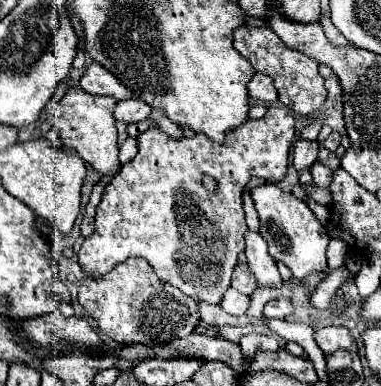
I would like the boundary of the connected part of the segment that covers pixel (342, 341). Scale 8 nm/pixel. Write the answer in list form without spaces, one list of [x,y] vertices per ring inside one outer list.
[[[329,325],[323,329],[315,331],[315,341],[321,347],[321,351],[325,355],[331,355],[339,349],[349,349],[349,351],[357,351],[357,343],[351,337],[347,327],[337,327],[337,325]]]

